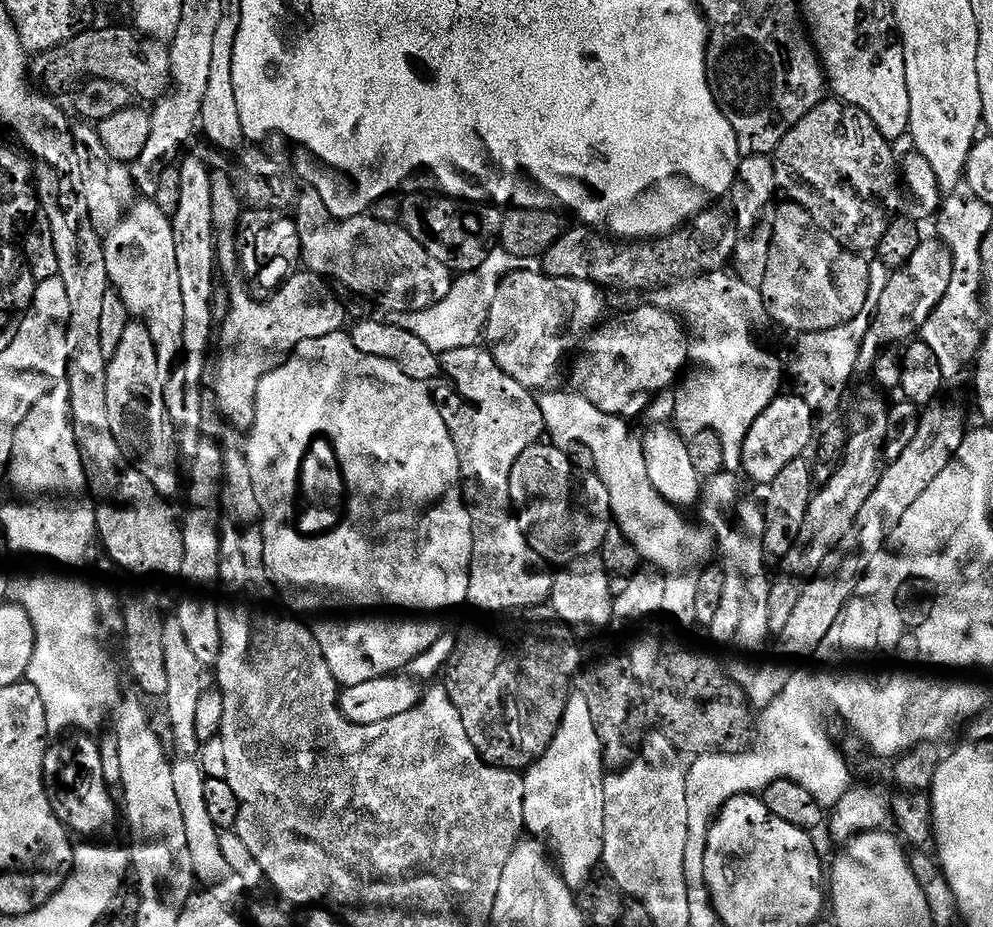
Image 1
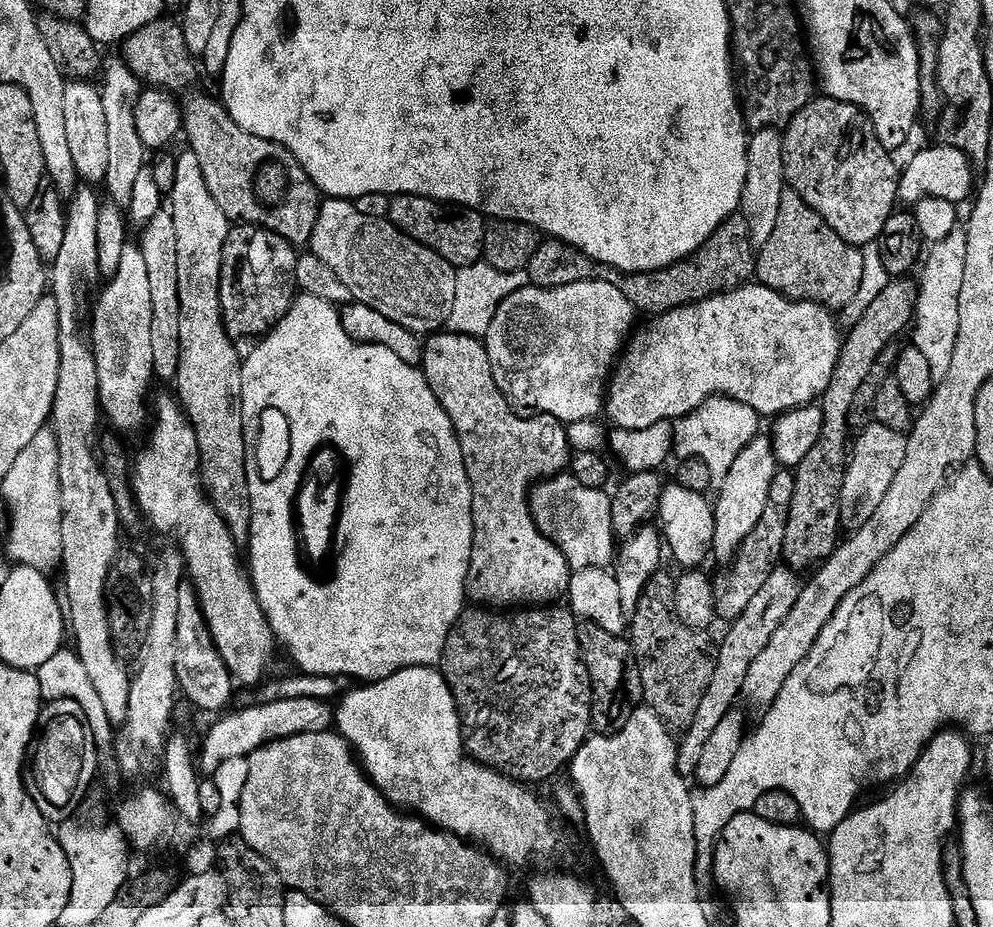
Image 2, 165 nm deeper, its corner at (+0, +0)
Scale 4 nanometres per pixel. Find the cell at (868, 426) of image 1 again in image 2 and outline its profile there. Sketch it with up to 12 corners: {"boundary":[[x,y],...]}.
{"boundary":[[777,566],[718,644],[714,674],[676,749],[695,777],[718,722],[737,707],[754,658],[803,589]]}

